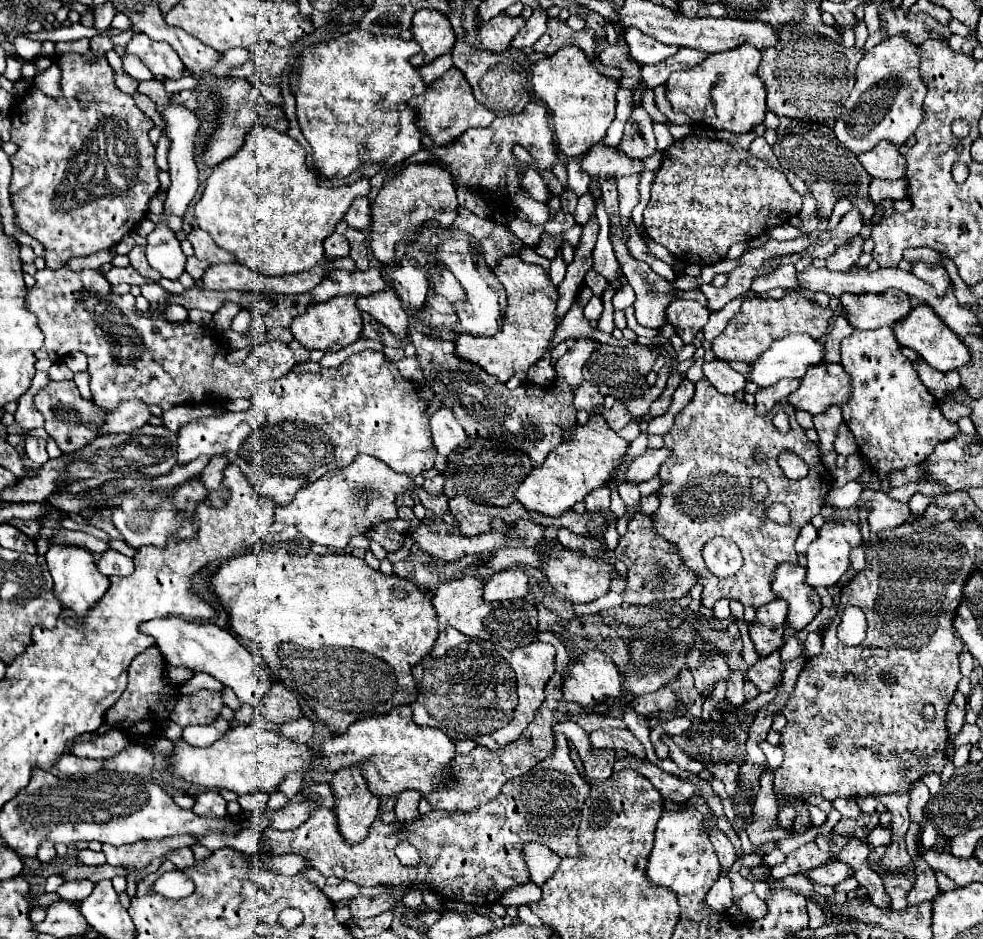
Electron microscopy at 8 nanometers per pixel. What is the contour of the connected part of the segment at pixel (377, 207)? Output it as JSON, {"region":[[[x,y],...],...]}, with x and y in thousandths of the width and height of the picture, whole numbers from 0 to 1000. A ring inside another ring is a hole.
{"region":[[[442,173],[415,175],[387,200],[387,204],[378,213],[376,222],[378,222],[378,226],[376,226],[376,230],[378,230],[378,239],[376,239],[378,271],[389,281],[399,283],[403,277],[401,275],[403,260],[407,260],[407,258],[417,260],[423,253],[423,247],[435,236],[442,236],[448,243],[456,243],[462,236],[462,232],[466,230],[464,228],[466,213],[464,213],[460,185]]]}

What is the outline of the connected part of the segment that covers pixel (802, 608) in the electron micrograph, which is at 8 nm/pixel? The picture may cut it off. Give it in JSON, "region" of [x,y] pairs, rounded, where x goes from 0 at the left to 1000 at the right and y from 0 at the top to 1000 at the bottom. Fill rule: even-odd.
{"region":[[[793,601],[785,613],[785,630],[802,643],[800,662],[806,671],[816,671],[836,647],[830,628],[820,624],[816,616],[820,616],[820,607],[812,601]]]}

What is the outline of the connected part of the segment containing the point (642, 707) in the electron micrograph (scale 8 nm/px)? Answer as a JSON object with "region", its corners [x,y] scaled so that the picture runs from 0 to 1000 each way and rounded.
{"region":[[[673,731],[671,735],[667,735],[663,739],[655,739],[655,741],[645,743],[643,754],[653,763],[682,760],[682,758],[686,758],[690,754],[690,743],[680,731]]]}

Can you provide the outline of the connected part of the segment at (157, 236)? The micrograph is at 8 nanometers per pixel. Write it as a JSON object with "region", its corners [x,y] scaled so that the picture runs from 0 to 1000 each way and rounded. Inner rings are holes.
{"region":[[[161,236],[159,243],[149,253],[149,273],[153,283],[157,283],[167,296],[181,298],[189,283],[189,273],[183,264],[183,256],[179,256],[179,249],[169,239]]]}

